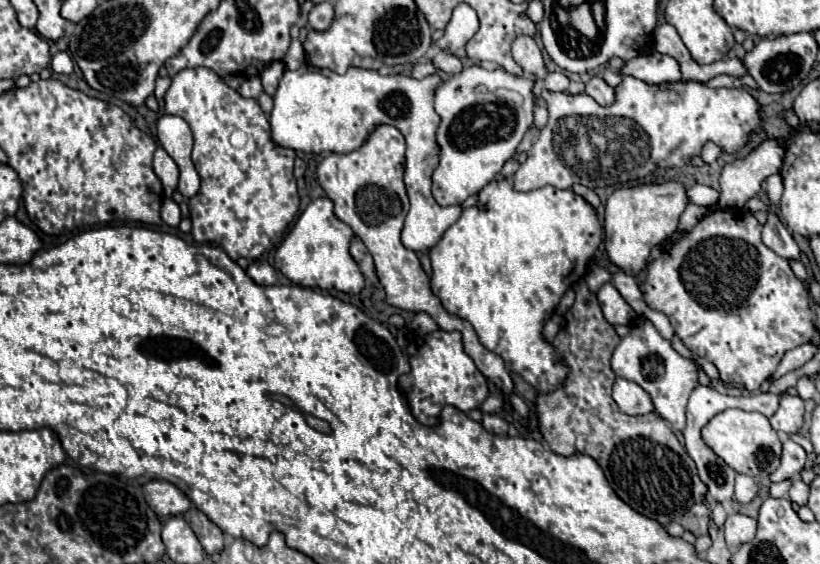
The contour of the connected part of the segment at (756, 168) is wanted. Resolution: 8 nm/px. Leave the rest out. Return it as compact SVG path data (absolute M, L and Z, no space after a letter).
M763 141L749 157L723 167L721 171L721 209L743 209L743 205L755 197L763 181L779 173L783 163L783 149L777 141Z

